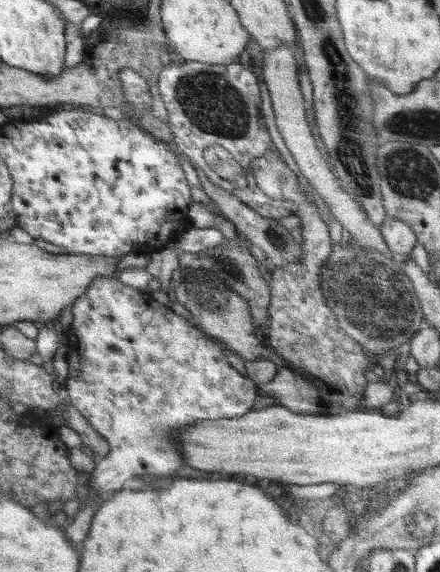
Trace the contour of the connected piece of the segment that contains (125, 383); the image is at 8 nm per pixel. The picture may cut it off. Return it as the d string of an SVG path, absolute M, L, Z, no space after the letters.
M103 277L93 279L89 285L85 294L82 294L80 299L72 305L72 313L74 315L74 322L72 323L70 330L67 331L68 341L66 345L68 347L67 363L68 371L66 381L66 393L68 393L68 399L70 403L87 419L87 422L109 443L109 452L105 455L102 461L97 463L97 466L90 473L91 486L91 501L86 503L86 507L80 507L80 511L75 516L75 519L71 520L70 527L66 527L66 537L70 539L70 543L74 543L74 547L78 547L78 551L82 551L82 543L88 535L88 529L93 526L93 517L96 514L98 506L96 503L100 501L102 495L109 496L110 492L114 493L121 489L124 481L133 478L134 475L152 474L155 477L160 475L172 475L176 473L180 467L182 467L182 453L178 449L180 442L177 440L177 431L188 427L189 425L195 425L200 419L220 419L220 418L237 418L241 415L248 414L250 407L254 405L254 399L256 399L256 385L250 381L250 378L242 377L236 369L232 369L232 365L228 363L224 351L222 351L222 345L218 345L214 339L198 331L196 324L190 323L190 320L180 317L174 311L170 311L168 306L162 305L162 303L156 303L152 297L148 297L148 293L141 292L138 289L134 289L128 286L117 277Z

